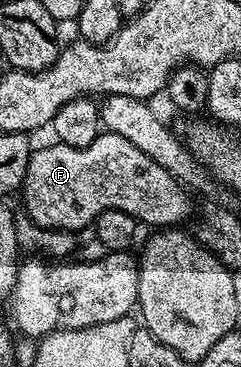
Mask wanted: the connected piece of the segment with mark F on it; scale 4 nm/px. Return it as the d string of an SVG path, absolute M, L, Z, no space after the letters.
M101 132L85 149L51 144L33 148L22 186L22 209L35 225L81 231L106 211L126 211L141 226L180 227L192 213L189 190L122 135Z

